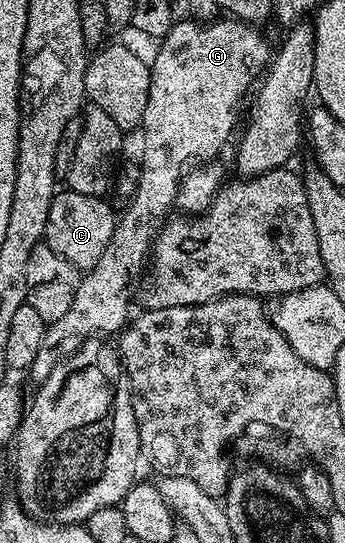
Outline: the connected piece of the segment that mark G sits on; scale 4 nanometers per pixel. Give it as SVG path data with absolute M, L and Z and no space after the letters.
M177 20L159 42L160 50L150 61L149 99L142 122L144 159L139 162L140 182L130 198L132 206L119 214L114 235L110 243L106 243L106 251L102 251L102 259L81 276L70 311L45 328L42 348L30 370L33 382L48 378L50 371L77 348L81 339L108 335L104 333L116 335L129 324L132 280L149 264L158 226L169 216L168 208L173 208L181 177L190 163L203 163L221 156L220 148L227 143L236 125L235 109L247 95L248 88L250 93L254 82L267 70L270 49L268 53L263 35L256 30L259 28L247 21L220 20L207 23Z

